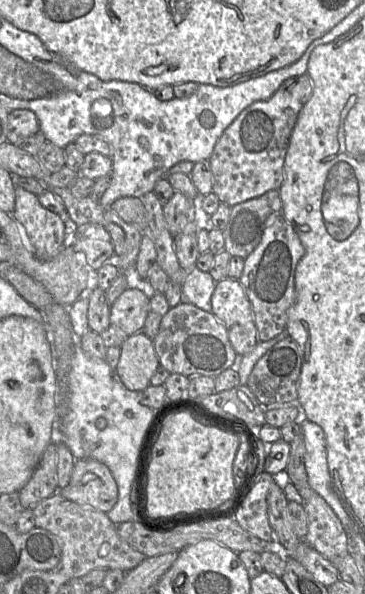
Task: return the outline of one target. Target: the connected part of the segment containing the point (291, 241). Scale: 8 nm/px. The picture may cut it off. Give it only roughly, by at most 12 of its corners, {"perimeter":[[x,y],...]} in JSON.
{"perimeter":[[270,216],[239,279],[259,341],[286,330],[304,254]]}

